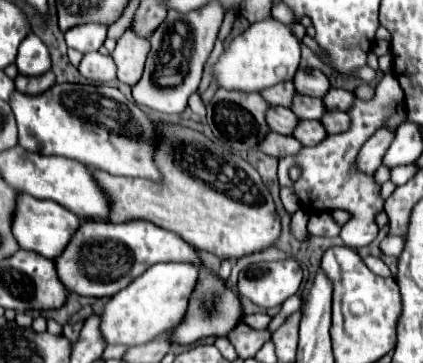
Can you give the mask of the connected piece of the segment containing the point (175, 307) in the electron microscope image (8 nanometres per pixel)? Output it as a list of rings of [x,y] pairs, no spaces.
[[[158,263],[136,277],[126,289],[118,291],[102,311],[102,335],[108,343],[144,345],[156,339],[164,329],[172,329],[186,313],[186,305],[194,285],[198,283],[198,267],[190,263]]]

